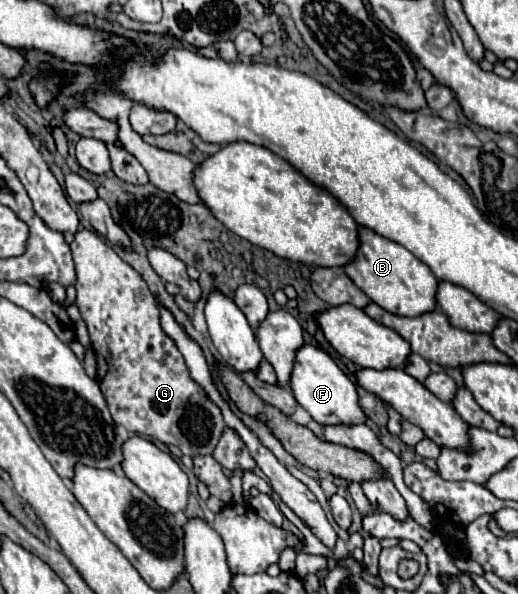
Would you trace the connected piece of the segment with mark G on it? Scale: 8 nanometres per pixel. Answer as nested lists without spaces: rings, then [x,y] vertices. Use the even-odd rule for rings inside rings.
[[[79,230],[75,234],[71,252],[77,270],[77,308],[91,336],[91,346],[97,356],[97,382],[115,424],[125,426],[127,432],[151,436],[163,444],[173,444],[189,456],[211,454],[225,428],[221,410],[209,400],[209,396],[205,396],[205,390],[195,380],[189,380],[189,368],[185,368],[181,352],[177,352],[173,340],[161,332],[161,312],[157,312],[157,302],[149,292],[147,282],[115,252],[113,246],[105,244],[91,230]]]

